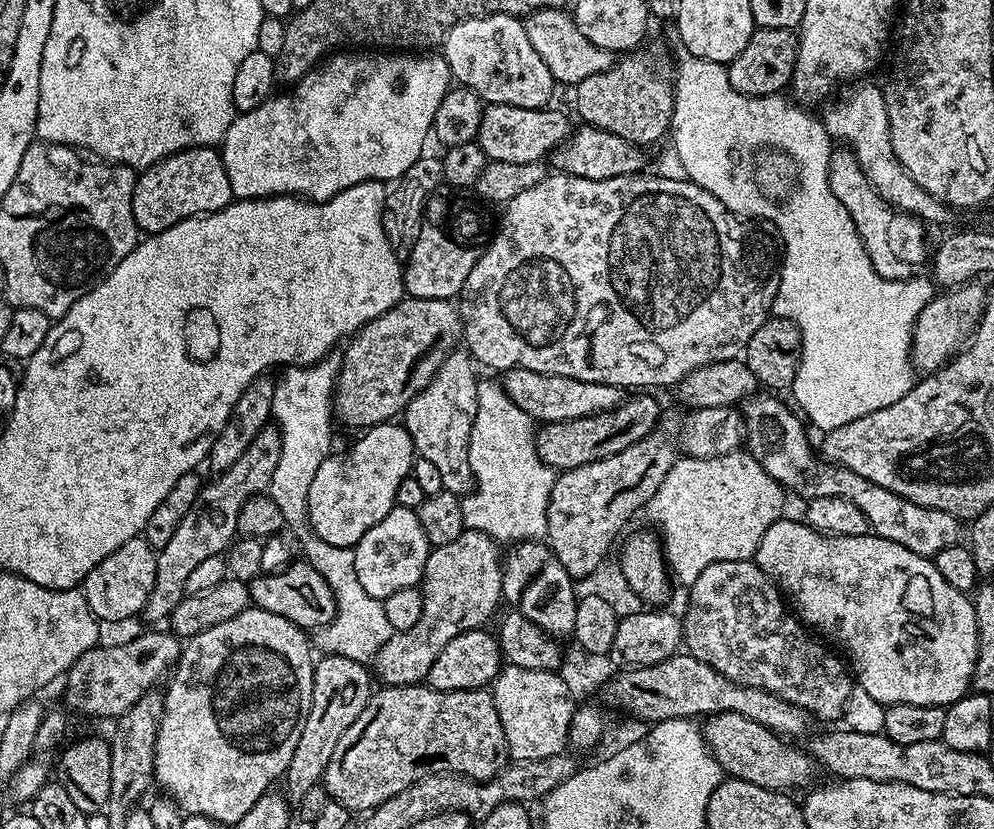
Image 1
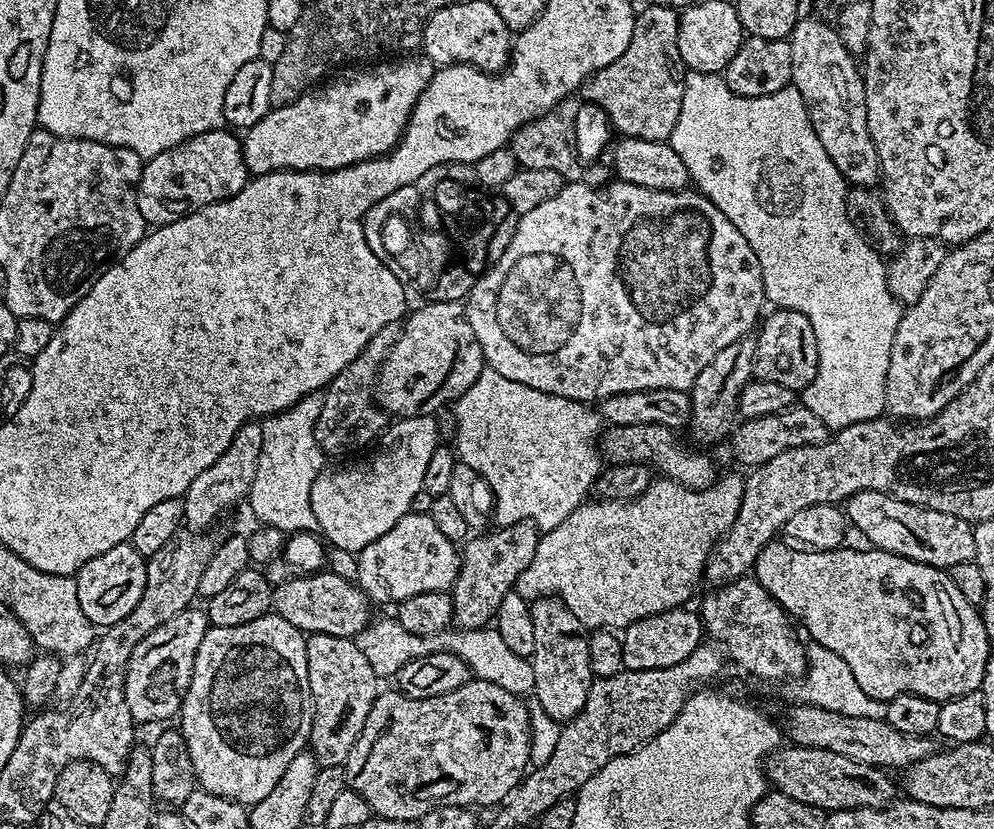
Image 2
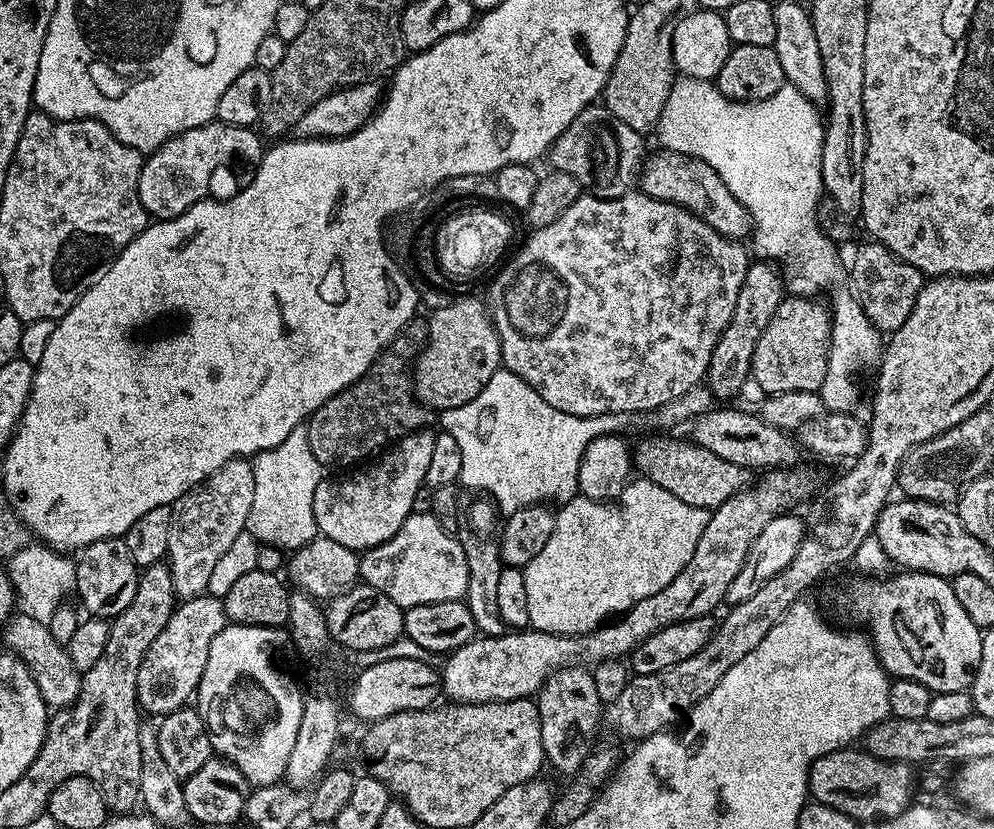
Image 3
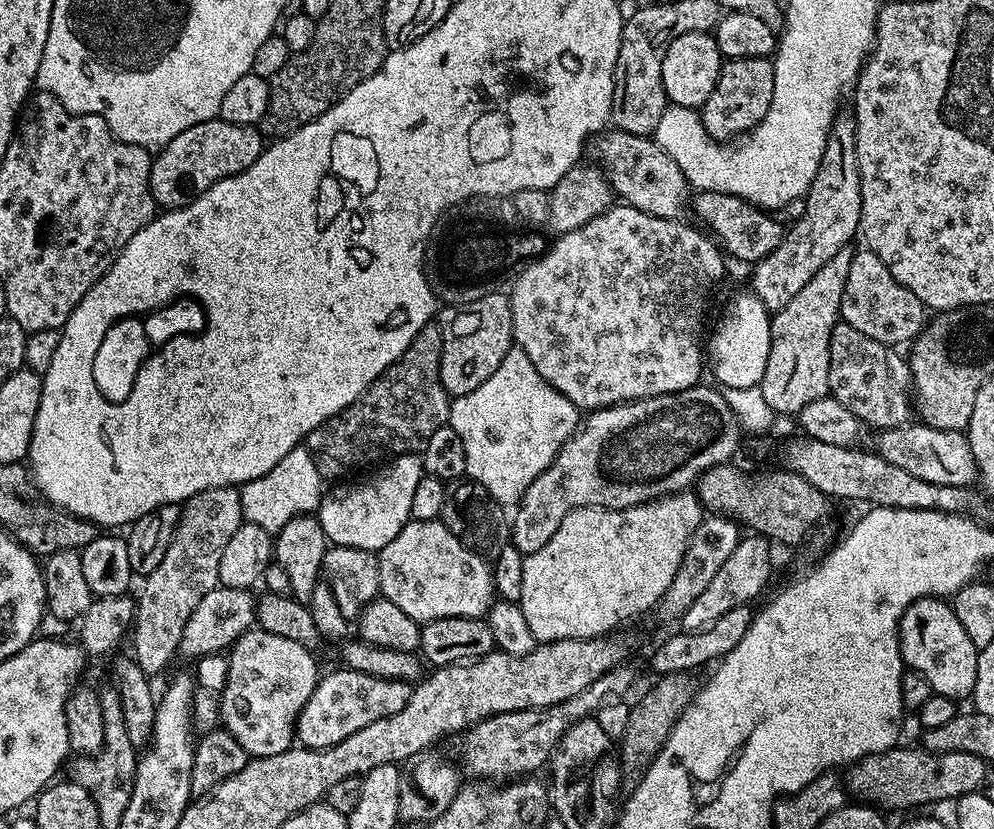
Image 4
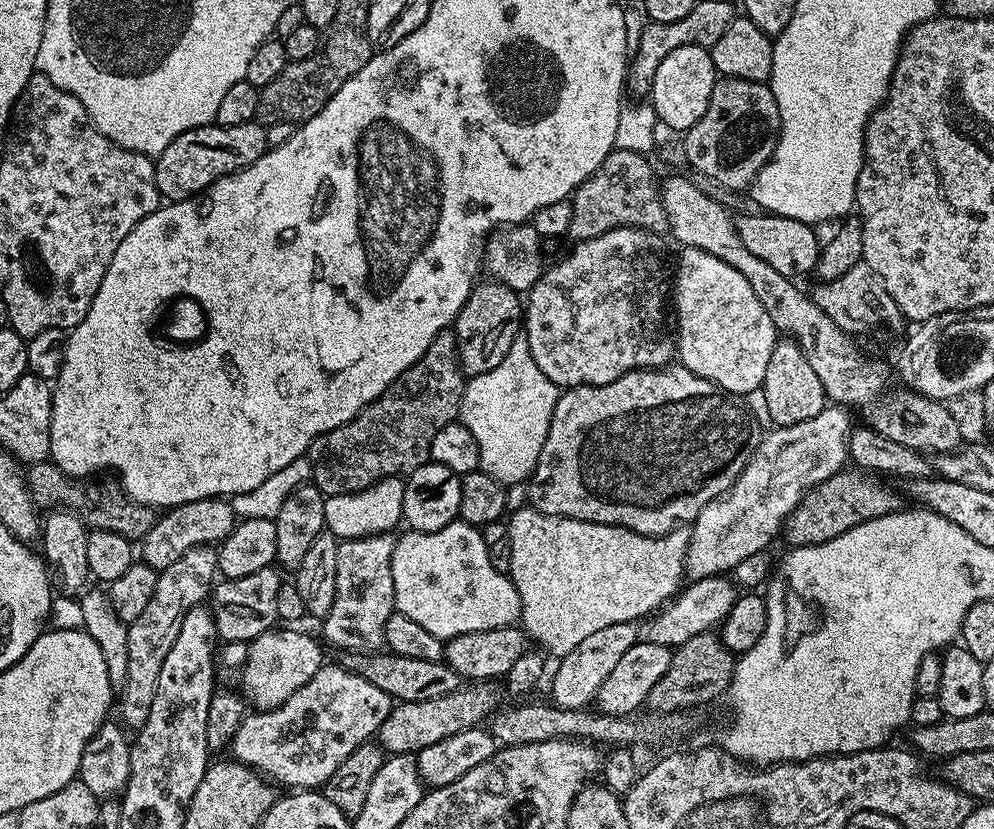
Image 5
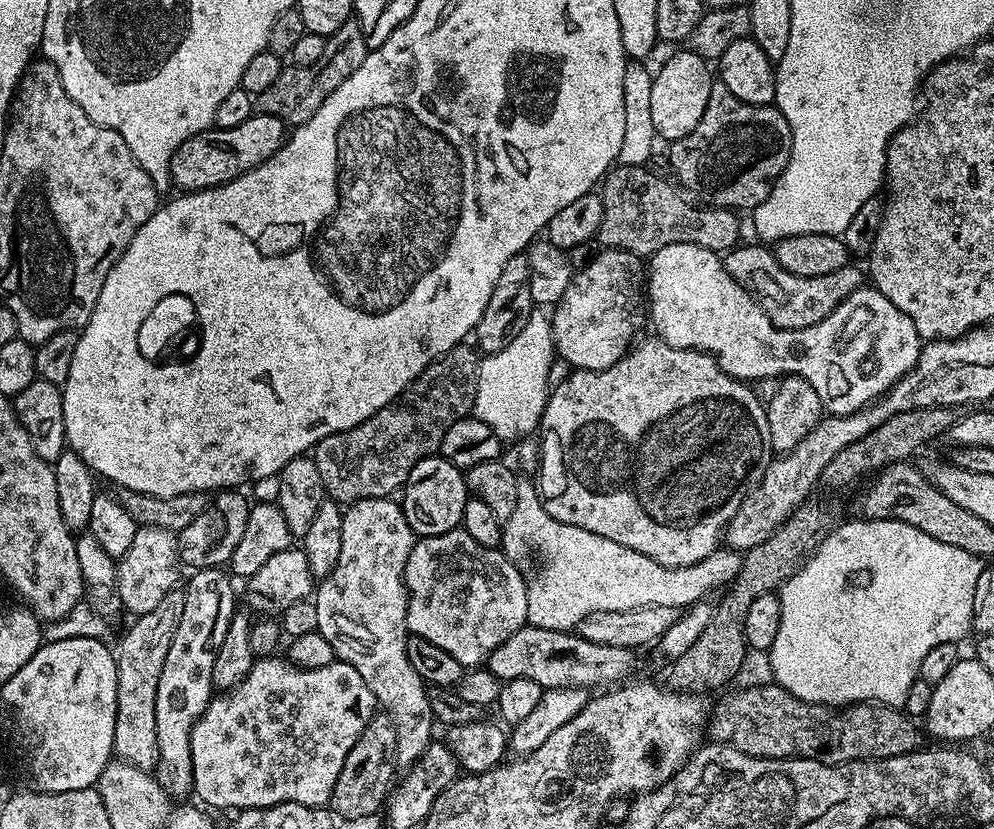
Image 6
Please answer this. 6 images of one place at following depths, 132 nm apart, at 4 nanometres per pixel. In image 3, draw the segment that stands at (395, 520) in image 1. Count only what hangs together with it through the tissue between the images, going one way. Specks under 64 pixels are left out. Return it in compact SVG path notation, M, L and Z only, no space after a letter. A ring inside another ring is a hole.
M413 512L389 540L360 556L360 580L374 590L382 590L390 602L403 609L430 602L463 600L468 581L466 554L459 539L446 531L431 512Z

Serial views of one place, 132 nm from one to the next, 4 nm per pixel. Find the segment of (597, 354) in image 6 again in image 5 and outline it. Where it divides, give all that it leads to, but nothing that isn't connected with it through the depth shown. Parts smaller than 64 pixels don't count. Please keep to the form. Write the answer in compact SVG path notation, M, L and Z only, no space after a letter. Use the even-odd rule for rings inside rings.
M615 228L606 234L598 234L598 238L579 241L569 256L564 256L553 268L545 267L538 282L526 293L526 303L522 308L522 332L530 342L530 354L534 354L534 362L538 362L538 370L550 378L561 390L586 386L606 386L606 382L614 382L627 372L637 372L640 368L663 368L674 360L674 340L664 329L664 272L660 269L660 248L656 245L655 231L647 228Z

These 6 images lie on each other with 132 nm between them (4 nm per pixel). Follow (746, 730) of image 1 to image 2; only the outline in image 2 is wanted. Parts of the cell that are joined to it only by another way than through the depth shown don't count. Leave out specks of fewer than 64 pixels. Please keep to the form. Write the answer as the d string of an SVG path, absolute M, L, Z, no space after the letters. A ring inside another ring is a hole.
M781 746L765 760L764 775L775 791L825 813L851 808L887 808L897 795L888 777L891 775L885 769L859 764L854 758L842 758L842 754L834 754L834 750Z

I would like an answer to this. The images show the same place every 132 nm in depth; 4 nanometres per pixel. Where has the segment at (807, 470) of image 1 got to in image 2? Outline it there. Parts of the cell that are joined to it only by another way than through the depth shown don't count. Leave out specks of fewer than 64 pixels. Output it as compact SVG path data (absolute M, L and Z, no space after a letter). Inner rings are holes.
M862 490L854 494L843 505L844 515L848 517L849 525L865 536L867 543L873 548L881 548L883 552L898 554L902 558L910 558L919 564L934 566L947 570L958 566L958 562L974 561L973 525L969 521L958 518L954 514L942 514L942 510L930 510L910 502L902 502L890 494L882 494L874 490Z

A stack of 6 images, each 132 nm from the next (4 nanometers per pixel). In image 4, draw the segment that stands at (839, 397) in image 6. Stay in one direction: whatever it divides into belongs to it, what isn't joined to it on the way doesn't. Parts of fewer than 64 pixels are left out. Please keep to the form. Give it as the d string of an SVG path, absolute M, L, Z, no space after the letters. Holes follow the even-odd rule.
M751 291L740 292L724 308L712 337L706 340L706 364L712 368L717 385L724 388L757 387L766 370L766 358L770 354L770 313Z

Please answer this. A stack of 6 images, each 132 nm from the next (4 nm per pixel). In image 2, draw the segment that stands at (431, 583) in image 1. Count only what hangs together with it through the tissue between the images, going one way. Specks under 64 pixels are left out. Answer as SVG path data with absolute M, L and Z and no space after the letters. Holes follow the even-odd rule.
M528 520L505 524L495 530L497 532L488 530L483 534L473 535L463 545L460 569L450 589L452 624L457 629L485 627L495 617L502 598L506 598L506 594L515 589L522 570L530 566L534 550L538 550L542 533Z

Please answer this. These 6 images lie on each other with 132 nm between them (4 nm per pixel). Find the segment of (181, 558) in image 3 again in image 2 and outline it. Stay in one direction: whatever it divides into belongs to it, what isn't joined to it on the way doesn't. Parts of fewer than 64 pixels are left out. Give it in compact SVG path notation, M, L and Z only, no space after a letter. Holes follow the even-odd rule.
M249 422L241 426L238 434L234 434L234 438L230 438L230 446L226 446L226 450L220 455L218 462L214 462L214 466L210 466L206 470L202 470L202 474L198 474L198 478L194 478L194 482L190 482L190 486L182 497L184 524L193 530L211 529L213 527L211 524L223 512L230 511L239 500L241 503L247 497L250 486L254 482L254 474L258 474L258 454L262 454L262 423Z

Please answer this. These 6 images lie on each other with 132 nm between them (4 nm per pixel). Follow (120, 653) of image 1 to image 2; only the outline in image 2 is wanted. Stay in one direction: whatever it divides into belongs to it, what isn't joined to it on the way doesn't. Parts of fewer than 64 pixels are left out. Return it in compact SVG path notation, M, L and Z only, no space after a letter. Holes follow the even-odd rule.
M189 606L182 614L174 614L170 622L162 622L158 630L146 634L138 646L134 646L134 654L130 654L130 662L126 666L126 706L130 706L130 714L137 725L156 724L159 720L168 720L179 713L186 690L190 686L190 674L194 674L194 658L198 654L198 646L202 646L202 638L206 638L210 625L207 611Z

